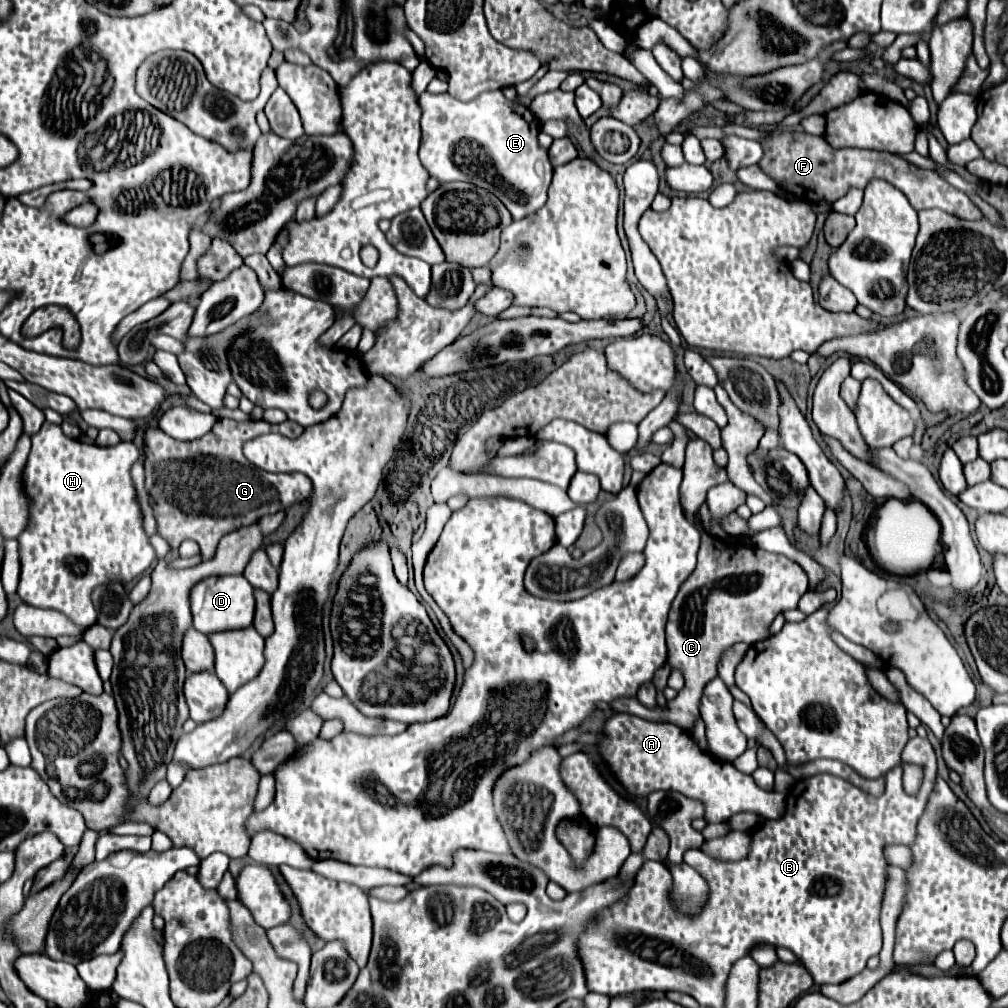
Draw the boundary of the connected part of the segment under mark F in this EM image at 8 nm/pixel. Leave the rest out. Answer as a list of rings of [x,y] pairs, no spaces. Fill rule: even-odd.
[[[774,132],[772,138],[762,142],[766,154],[760,162],[762,170],[772,178],[788,184],[788,190],[794,198],[804,202],[828,200],[836,202],[850,188],[866,188],[870,178],[886,178],[892,186],[902,190],[914,210],[924,208],[940,208],[964,220],[982,220],[984,214],[980,208],[960,190],[950,186],[944,178],[940,178],[934,170],[922,170],[896,154],[876,152],[876,150],[860,150],[860,148],[832,148],[822,136],[812,136],[804,132]]]

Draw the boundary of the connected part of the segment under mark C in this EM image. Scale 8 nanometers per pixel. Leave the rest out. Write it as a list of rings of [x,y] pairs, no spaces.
[[[702,536],[698,564],[680,586],[666,624],[666,644],[670,668],[682,672],[686,684],[666,710],[648,710],[636,698],[612,702],[616,712],[628,712],[652,722],[672,722],[684,730],[698,716],[698,702],[706,682],[718,674],[722,654],[738,642],[760,642],[768,636],[768,626],[776,614],[796,608],[808,590],[806,572],[782,554],[760,550],[754,544],[732,544],[720,538]]]

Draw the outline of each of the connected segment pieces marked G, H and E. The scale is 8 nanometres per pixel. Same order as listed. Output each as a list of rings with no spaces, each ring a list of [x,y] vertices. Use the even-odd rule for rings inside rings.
[[[220,418],[214,424],[214,430],[210,430],[210,434],[206,434],[206,436],[198,438],[198,440],[192,440],[192,442],[180,442],[180,440],[174,440],[172,436],[164,434],[160,428],[148,428],[146,436],[144,436],[146,488],[148,488],[152,504],[154,504],[154,514],[156,514],[156,520],[158,520],[158,534],[162,538],[166,538],[172,548],[178,548],[182,544],[182,540],[186,540],[186,538],[196,540],[200,544],[200,552],[202,552],[204,560],[208,560],[208,558],[214,556],[216,546],[218,546],[218,542],[220,542],[220,538],[224,534],[230,534],[230,532],[238,530],[240,526],[256,524],[266,514],[286,512],[288,506],[294,506],[294,504],[298,504],[298,500],[308,498],[312,494],[312,480],[306,474],[300,474],[300,472],[294,472],[294,474],[270,474],[270,472],[262,472],[254,464],[244,462],[244,454],[242,454],[244,442],[248,442],[248,440],[260,436],[260,434],[278,432],[278,434],[296,438],[298,434],[302,434],[302,430],[304,430],[302,426],[298,426],[298,424],[290,422],[290,420],[274,426],[274,424],[268,424],[264,420],[236,422],[236,420],[230,420],[230,418]],[[202,464],[206,466],[206,470],[202,470],[202,474],[206,474],[206,478],[210,482],[204,484],[206,488],[200,486],[200,490],[198,490],[198,482],[196,482],[198,476],[190,474],[190,482],[186,482],[184,474],[176,474],[174,476],[174,468],[170,468],[172,476],[168,476],[168,474],[162,476],[162,470],[168,470],[168,466],[200,466],[200,468],[204,468]]]
[[[44,422],[42,430],[32,436],[32,452],[24,470],[24,486],[32,500],[32,508],[26,532],[18,538],[22,554],[18,596],[26,604],[58,610],[76,626],[90,628],[96,624],[96,610],[92,604],[94,588],[112,582],[132,582],[152,566],[156,552],[150,544],[150,536],[144,532],[142,510],[138,506],[136,488],[130,476],[130,470],[138,458],[140,450],[132,442],[102,448],[68,438],[60,426],[50,422]]]
[[[500,90],[490,94],[480,94],[478,98],[470,102],[456,100],[450,94],[424,92],[418,102],[422,108],[420,160],[432,178],[436,178],[442,184],[464,180],[484,190],[490,190],[510,210],[514,220],[532,216],[546,204],[546,198],[548,198],[546,192],[552,180],[552,164],[548,158],[548,150],[544,150],[538,144],[540,124],[536,116],[532,116],[532,126],[530,126],[530,122],[516,112],[514,104],[508,102]]]

